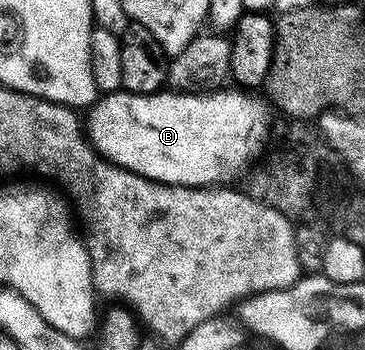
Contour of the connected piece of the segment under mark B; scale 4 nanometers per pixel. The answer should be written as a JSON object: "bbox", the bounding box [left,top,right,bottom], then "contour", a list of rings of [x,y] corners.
{"bbox":[85,90,273,188],"contour":[[[120,90],[117,92],[109,92],[100,95],[95,103],[85,112],[85,131],[87,139],[96,152],[105,159],[116,164],[119,168],[129,170],[138,176],[144,176],[146,180],[155,180],[159,184],[170,184],[171,186],[185,186],[186,188],[209,188],[212,186],[223,186],[242,170],[246,164],[251,164],[263,152],[263,147],[267,144],[267,135],[271,132],[271,112],[273,108],[266,99],[260,98],[258,95],[252,94],[247,90],[234,90],[235,92],[223,92],[224,90],[212,90],[210,92],[177,92],[174,90],[166,90],[167,92],[151,92],[155,90],[143,90],[147,92],[127,92],[128,90]]]}

